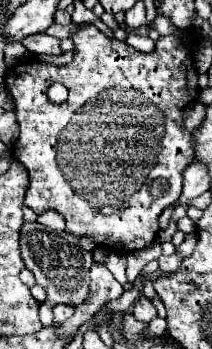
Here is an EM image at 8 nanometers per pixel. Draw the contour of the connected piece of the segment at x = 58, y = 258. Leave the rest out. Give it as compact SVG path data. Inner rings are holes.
M25 222L21 228L21 252L25 260L25 268L29 268L37 284L47 290L47 302L39 306L39 316L45 326L53 324L53 306L57 304L71 304L79 306L81 302L87 300L87 270L93 264L93 254L83 250L79 246L79 238L69 234L69 232L59 232L51 230L39 222Z

